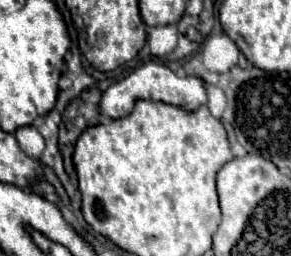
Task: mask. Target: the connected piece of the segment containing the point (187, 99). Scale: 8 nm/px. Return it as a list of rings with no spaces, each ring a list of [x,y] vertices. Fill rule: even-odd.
[[[147,62],[143,64],[141,68],[137,68],[135,72],[131,72],[127,78],[123,78],[121,82],[109,86],[101,100],[99,100],[99,110],[103,116],[109,116],[109,118],[123,118],[127,116],[135,102],[139,98],[145,98],[145,100],[159,100],[159,102],[167,102],[167,104],[173,104],[173,106],[181,106],[185,110],[195,110],[197,106],[205,104],[207,102],[207,96],[205,96],[205,88],[203,88],[203,80],[201,78],[195,78],[195,76],[177,76],[175,72],[171,72],[165,64],[159,64],[159,62]]]

